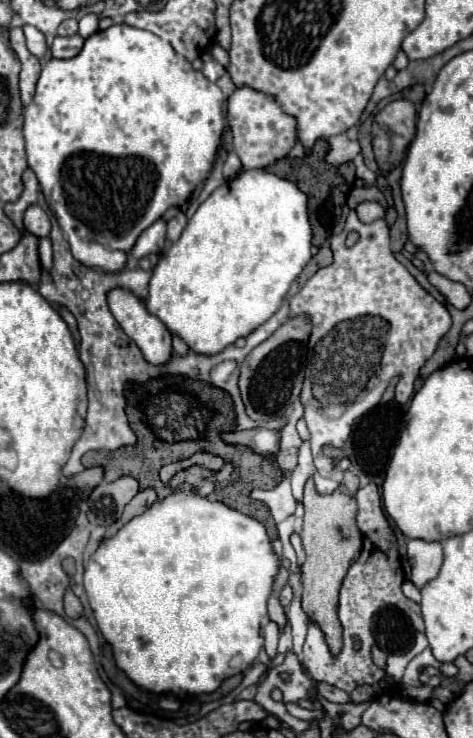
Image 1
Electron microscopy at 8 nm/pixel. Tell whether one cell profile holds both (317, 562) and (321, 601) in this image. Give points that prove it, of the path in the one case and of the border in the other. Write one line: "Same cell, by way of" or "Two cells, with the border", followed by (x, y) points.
Same cell, by way of (317, 582)

